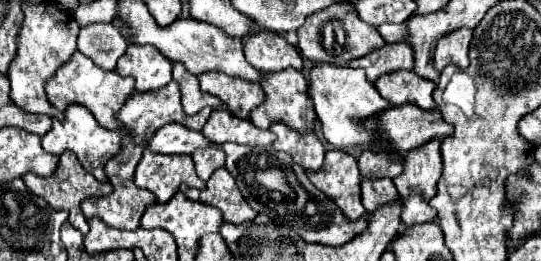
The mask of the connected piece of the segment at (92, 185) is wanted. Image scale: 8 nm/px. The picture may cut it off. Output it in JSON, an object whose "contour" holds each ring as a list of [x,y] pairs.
{"contour":[[[70,152],[60,154],[58,168],[54,170],[52,176],[42,178],[42,176],[36,176],[36,174],[28,172],[28,174],[24,174],[22,180],[26,182],[26,186],[28,186],[34,194],[46,198],[46,202],[48,202],[52,208],[56,208],[56,210],[68,210],[68,214],[70,214],[68,220],[70,220],[72,226],[78,228],[84,236],[86,236],[86,230],[88,230],[88,220],[84,218],[82,210],[80,210],[80,202],[82,202],[84,198],[88,198],[88,196],[106,196],[106,194],[112,192],[110,182],[98,182],[92,174],[86,174],[86,170],[82,168],[82,164],[78,162],[78,158],[76,158],[74,154],[70,154]]]}

